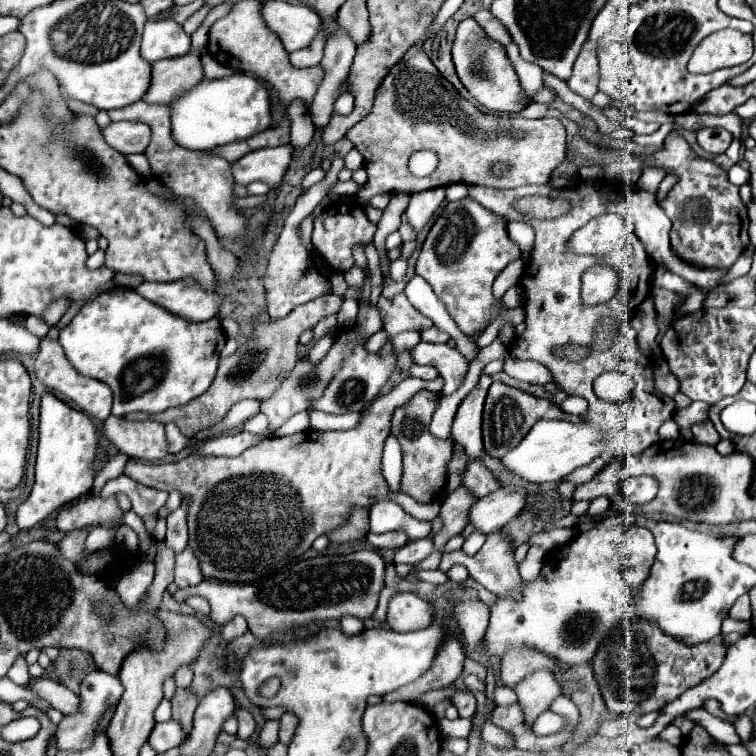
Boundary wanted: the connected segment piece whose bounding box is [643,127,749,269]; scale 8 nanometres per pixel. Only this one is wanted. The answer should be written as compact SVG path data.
M673 127L667 135L663 147L655 153L645 155L643 165L661 167L667 173L677 175L677 183L671 187L667 201L663 203L667 217L673 221L671 227L671 245L673 251L685 261L709 267L709 269L727 269L749 245L749 235L745 231L741 213L747 213L747 207L741 201L739 187L733 185L727 177L727 171L715 165L709 157L699 157L689 143L681 137L681 129Z

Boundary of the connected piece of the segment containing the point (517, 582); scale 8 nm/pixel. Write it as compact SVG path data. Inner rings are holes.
M491 533L487 535L487 541L485 545L479 549L477 555L469 557L465 555L461 549L459 551L449 551L449 553L443 553L443 559L441 559L441 565L439 569L441 571L449 571L453 565L463 565L467 567L469 575L479 581L487 591L491 591L493 595L503 595L503 597L511 597L515 601L521 601L523 599L523 591L521 591L521 585L523 585L523 579L519 577L519 571L517 571L517 563L513 559L513 547L511 543L499 533Z

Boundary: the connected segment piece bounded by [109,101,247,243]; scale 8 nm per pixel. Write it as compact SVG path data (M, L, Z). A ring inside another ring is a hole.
M137 101L123 109L109 111L111 121L141 121L151 127L151 141L145 155L151 163L153 175L159 175L163 183L177 197L191 197L195 207L207 215L213 229L219 235L225 235L233 243L243 243L243 235L247 233L247 219L237 213L237 205L233 203L233 175L231 165L219 155L207 151L189 151L185 147L177 147L171 137L171 119L169 119L169 103L165 105L149 105L145 101Z

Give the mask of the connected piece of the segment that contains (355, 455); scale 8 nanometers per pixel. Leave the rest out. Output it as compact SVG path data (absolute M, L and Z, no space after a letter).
M405 379L391 393L377 397L361 415L361 421L349 431L301 431L289 437L271 437L259 445L243 451L237 457L207 457L207 455L187 455L175 463L145 465L129 459L125 465L125 475L139 481L145 487L171 491L181 491L183 497L191 497L189 507L189 547L195 551L203 577L231 583L253 583L261 577L267 577L301 557L319 535L325 535L341 527L353 507L371 507L383 499L399 503L409 515L421 521L433 521L439 515L439 503L417 503L405 493L393 493L381 473L381 455L383 443L391 431L391 417L397 407L407 403L417 391L429 389L441 393L443 379L433 381L423 379Z

